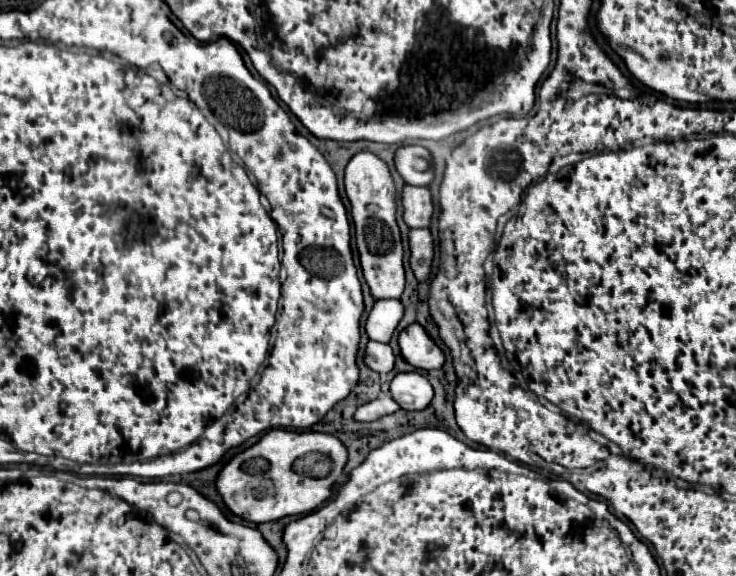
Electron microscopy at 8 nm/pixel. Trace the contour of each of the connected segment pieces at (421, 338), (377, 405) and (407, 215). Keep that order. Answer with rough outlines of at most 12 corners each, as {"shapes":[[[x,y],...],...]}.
{"shapes":[[[418,322],[402,330],[404,360],[418,370],[438,370],[442,348]],[[380,396],[360,406],[354,418],[374,422],[400,410],[392,396]],[[406,186],[404,220],[410,228],[430,226],[430,188]]]}

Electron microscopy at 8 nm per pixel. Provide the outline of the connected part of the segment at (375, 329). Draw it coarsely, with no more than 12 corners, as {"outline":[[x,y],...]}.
{"outline":[[398,298],[376,300],[366,320],[370,340],[390,342],[402,316]]}

